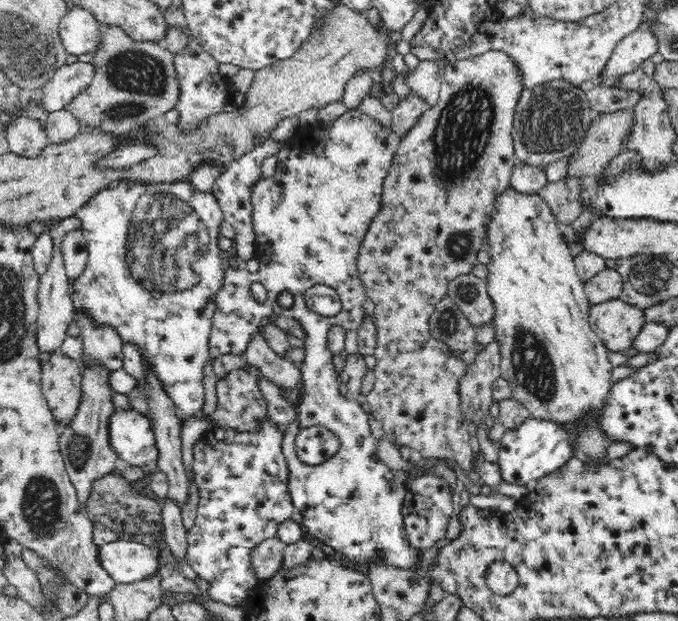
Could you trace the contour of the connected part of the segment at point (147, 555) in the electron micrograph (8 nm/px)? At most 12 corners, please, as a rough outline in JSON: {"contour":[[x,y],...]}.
{"contour":[[130,540],[98,549],[116,584],[159,572],[159,549]]}

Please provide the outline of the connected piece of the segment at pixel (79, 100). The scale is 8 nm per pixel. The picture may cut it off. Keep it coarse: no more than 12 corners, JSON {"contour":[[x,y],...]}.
{"contour":[[100,28],[83,127],[175,109],[174,54]]}

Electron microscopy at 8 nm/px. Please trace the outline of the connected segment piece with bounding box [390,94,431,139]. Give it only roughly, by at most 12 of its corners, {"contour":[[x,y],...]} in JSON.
{"contour":[[420,96],[397,101],[391,130],[403,139],[431,107]]}

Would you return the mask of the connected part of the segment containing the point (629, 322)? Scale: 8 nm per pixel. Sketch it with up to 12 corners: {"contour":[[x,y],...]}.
{"contour":[[622,299],[591,305],[592,330],[612,352],[633,348],[644,311]]}

